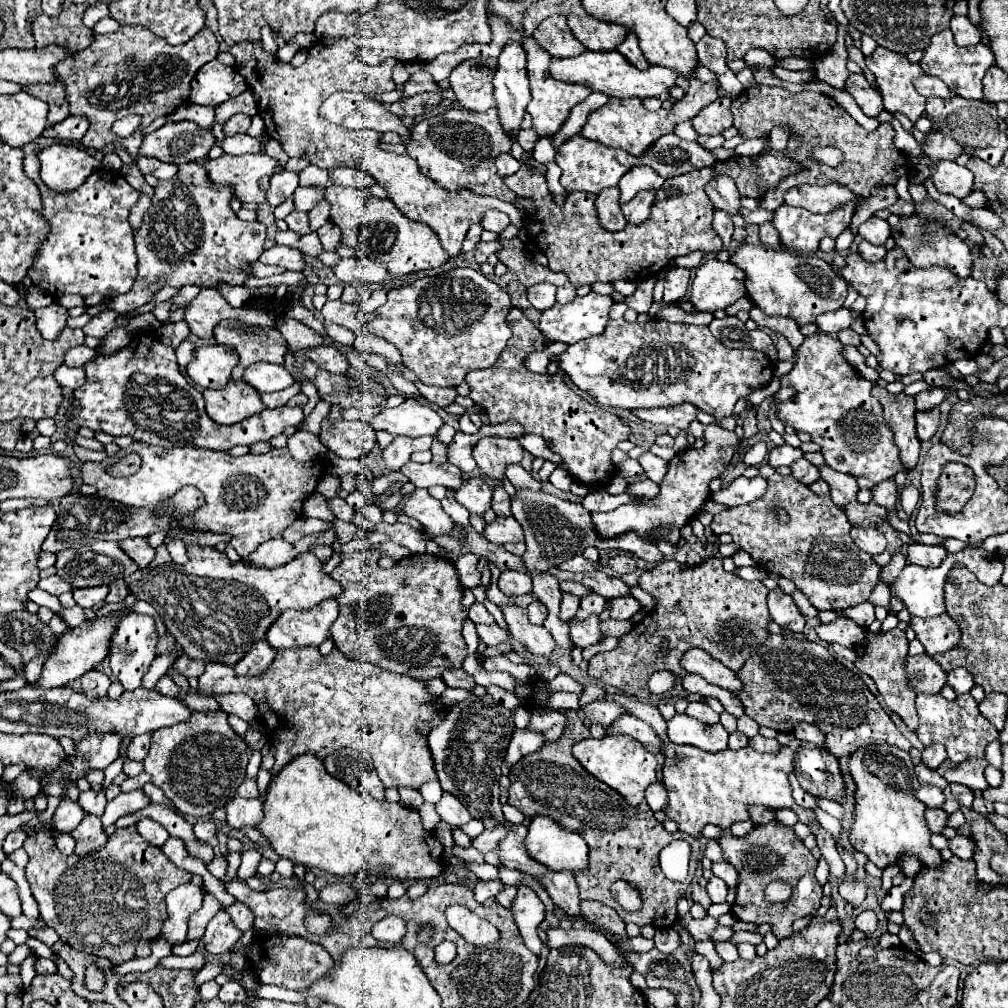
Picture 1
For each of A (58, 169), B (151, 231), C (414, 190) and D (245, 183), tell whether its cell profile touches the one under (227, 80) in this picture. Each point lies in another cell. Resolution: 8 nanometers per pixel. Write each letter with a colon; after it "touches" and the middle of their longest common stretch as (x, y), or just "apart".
A: apart
B: apart
C: touches (243, 77)
D: apart

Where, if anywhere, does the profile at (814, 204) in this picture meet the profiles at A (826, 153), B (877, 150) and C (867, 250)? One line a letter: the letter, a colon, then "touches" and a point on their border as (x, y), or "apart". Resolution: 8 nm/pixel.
A: apart
B: touches (822, 184)
C: apart

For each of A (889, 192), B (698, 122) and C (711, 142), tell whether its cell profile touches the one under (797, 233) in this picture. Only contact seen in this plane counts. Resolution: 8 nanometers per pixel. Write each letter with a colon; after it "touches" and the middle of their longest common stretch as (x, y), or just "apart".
A: touches (852, 214)
B: apart
C: apart

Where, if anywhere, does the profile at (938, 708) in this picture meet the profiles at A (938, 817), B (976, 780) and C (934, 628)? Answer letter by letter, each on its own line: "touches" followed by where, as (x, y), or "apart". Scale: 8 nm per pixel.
A: apart
B: touches (969, 759)
C: apart

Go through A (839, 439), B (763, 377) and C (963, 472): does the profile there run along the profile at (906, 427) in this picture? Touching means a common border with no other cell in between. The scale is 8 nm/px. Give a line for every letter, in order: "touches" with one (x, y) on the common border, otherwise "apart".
A: touches (889, 428)
B: apart
C: apart

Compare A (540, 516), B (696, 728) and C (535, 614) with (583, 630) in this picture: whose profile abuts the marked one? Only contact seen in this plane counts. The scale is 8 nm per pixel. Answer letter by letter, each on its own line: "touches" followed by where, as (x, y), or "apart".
A: touches (569, 635)
B: apart
C: apart

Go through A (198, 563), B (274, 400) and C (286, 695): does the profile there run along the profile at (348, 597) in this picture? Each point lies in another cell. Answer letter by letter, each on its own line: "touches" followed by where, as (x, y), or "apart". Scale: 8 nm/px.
A: touches (338, 583)
B: apart
C: touches (376, 665)

